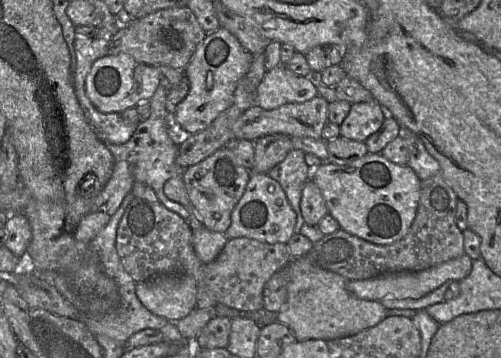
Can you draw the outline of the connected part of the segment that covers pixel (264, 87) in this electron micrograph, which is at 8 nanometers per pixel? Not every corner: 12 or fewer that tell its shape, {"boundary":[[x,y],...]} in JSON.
{"boundary":[[280,64],[265,73],[256,105],[273,110],[318,96],[311,76]]}

